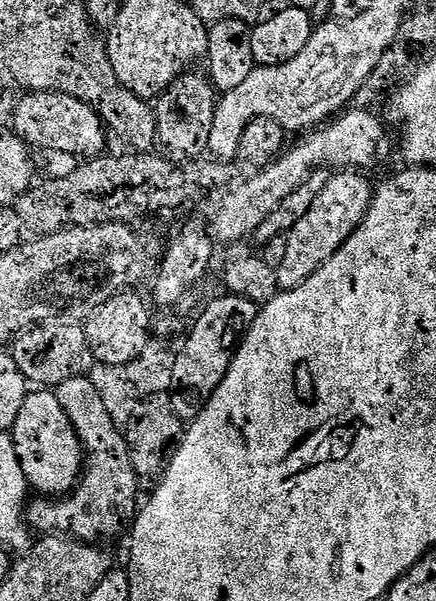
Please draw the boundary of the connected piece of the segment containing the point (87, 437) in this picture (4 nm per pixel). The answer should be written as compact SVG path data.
M88 375L69 378L55 388L55 395L81 443L83 471L76 488L68 496L44 501L45 509L41 512L45 519L44 531L86 542L105 542L101 540L113 540L121 535L124 537L137 519L139 481L131 466L122 429L113 423L111 414L103 406L99 390Z

